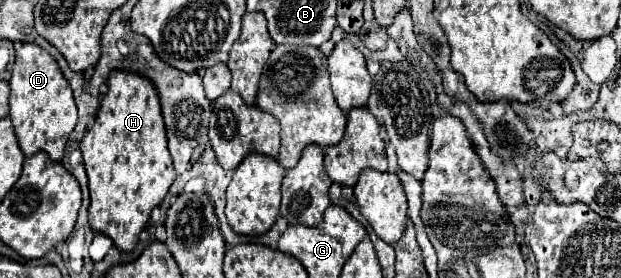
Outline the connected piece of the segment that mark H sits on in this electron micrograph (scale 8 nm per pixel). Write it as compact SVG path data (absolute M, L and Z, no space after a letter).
M121 69L109 75L107 93L101 99L95 125L81 141L81 153L89 177L91 227L109 235L117 249L133 251L153 207L163 201L175 181L165 121L161 117L161 103L157 101L153 81L137 77L137 73L121 73Z

